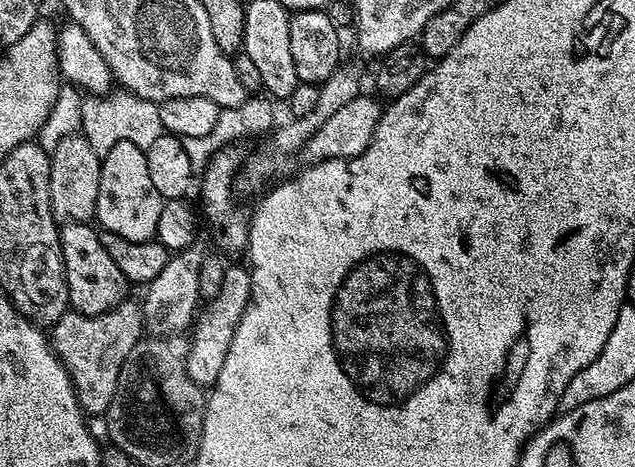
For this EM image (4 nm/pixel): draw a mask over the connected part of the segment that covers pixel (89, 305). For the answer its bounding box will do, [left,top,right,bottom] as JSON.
[61,223,128,315]

